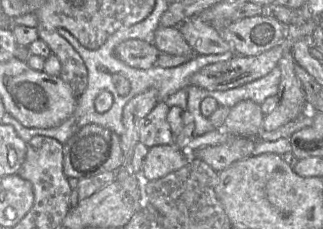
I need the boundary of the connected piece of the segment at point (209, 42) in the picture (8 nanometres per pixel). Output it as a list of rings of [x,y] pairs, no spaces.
[[[189,19],[178,26],[187,43],[196,54],[223,54],[232,51],[221,33],[208,23]]]

